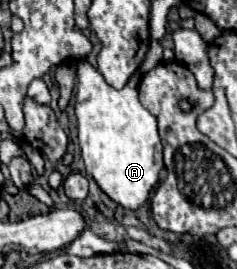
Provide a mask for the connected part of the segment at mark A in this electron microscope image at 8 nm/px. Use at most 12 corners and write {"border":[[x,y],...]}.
{"border":[[78,64],[86,172],[130,210],[164,166],[136,72],[122,90]]}

